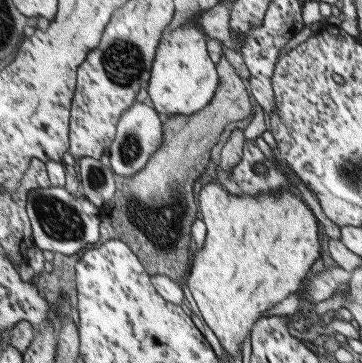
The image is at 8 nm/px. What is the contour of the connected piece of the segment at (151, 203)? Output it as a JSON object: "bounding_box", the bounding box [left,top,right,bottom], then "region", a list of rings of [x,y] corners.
{"bounding_box":[111,56,255,285],"region":[[[224,56],[219,66],[221,88],[213,103],[205,110],[192,116],[176,114],[166,118],[165,144],[150,159],[149,166],[134,176],[117,175],[120,184],[119,194],[118,198],[114,200],[116,206],[111,215],[114,216],[114,224],[122,224],[122,240],[130,240],[130,236],[134,236],[134,240],[130,240],[130,244],[134,244],[134,248],[138,248],[139,254],[142,252],[142,256],[146,256],[144,263],[150,264],[148,269],[153,276],[162,276],[164,273],[166,276],[174,276],[174,280],[182,280],[182,284],[188,285],[196,255],[194,248],[190,248],[190,244],[194,244],[194,225],[202,214],[202,208],[198,208],[198,202],[196,202],[194,186],[208,170],[208,164],[210,164],[208,157],[212,154],[214,146],[220,144],[220,138],[224,136],[226,126],[230,122],[240,122],[240,120],[250,118],[255,109],[246,82],[240,80],[240,76],[236,74],[235,66],[229,62],[229,58]]]}

